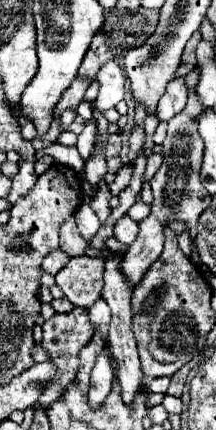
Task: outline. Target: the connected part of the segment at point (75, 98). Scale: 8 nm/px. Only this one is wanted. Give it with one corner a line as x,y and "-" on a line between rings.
74,80
72,86
64,92
62,100
58,102
58,108
54,110
54,120
58,120
64,110
74,110
74,112
76,112
76,108
78,108
78,104
82,102
84,92
86,92
88,86
90,86
88,80

